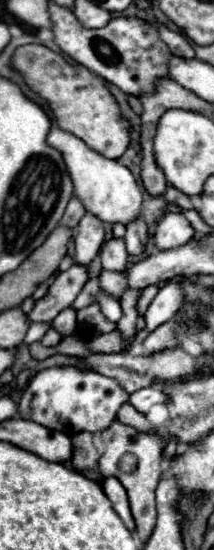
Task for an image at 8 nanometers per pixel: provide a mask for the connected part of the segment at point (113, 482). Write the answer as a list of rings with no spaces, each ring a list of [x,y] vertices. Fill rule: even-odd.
[[[106,478],[106,480],[102,482],[102,490],[104,490],[104,494],[108,496],[108,500],[112,502],[114,510],[118,512],[118,516],[122,518],[124,526],[126,526],[130,532],[134,532],[134,530],[136,530],[136,524],[134,524],[134,518],[132,518],[132,514],[130,514],[128,496],[126,496],[124,486],[118,482],[118,478]]]

